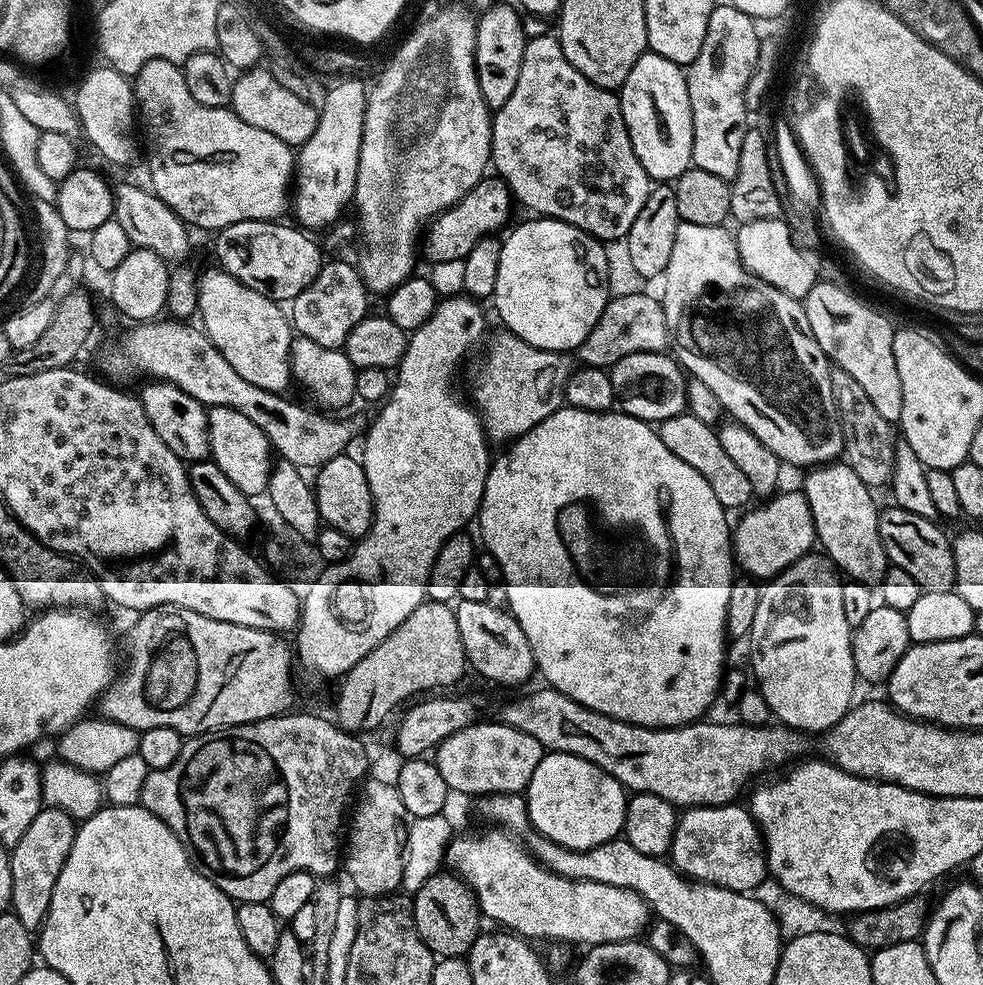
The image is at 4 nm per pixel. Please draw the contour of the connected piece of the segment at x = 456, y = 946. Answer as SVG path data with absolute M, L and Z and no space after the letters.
M441 870L429 878L422 887L411 897L412 913L416 923L416 933L422 942L432 951L432 955L463 956L468 951L482 931L482 913L480 903L465 880L448 870Z

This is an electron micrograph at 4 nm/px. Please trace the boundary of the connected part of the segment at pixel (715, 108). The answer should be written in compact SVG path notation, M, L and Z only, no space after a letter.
M717 3L710 14L710 26L706 26L706 38L702 38L702 50L686 68L694 122L692 164L729 182L738 174L738 154L742 154L742 138L750 120L744 95L760 57L762 37L756 28L757 21L732 3Z

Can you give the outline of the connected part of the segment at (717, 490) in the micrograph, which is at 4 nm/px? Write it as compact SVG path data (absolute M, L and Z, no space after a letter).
M681 414L659 421L658 431L662 442L666 442L666 450L670 450L670 454L678 454L678 458L682 458L686 466L698 470L698 474L702 474L702 478L710 482L710 490L714 490L714 498L718 498L718 502L724 509L744 510L753 503L754 493L750 486L750 478L746 478L741 468L728 457L726 450L722 450L720 433L713 425L698 422L698 418Z

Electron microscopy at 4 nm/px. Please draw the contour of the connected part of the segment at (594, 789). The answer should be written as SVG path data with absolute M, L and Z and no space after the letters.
M548 752L538 762L537 769L529 780L526 803L528 822L535 831L541 832L546 838L564 848L585 852L594 846L602 846L617 839L623 833L628 796L624 785L619 784L613 776L606 774L598 766L594 766L594 762L586 762L586 758L578 758L565 752Z

